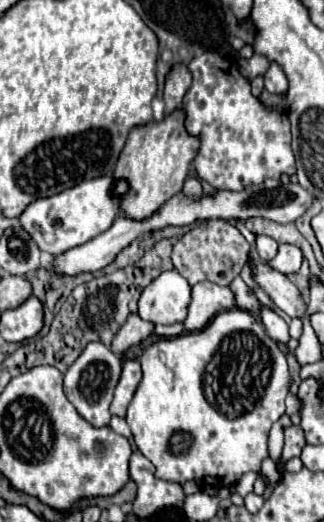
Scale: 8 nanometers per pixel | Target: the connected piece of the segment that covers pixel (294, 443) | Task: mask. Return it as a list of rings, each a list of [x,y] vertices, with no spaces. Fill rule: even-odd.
[[[289,427],[285,431],[285,447],[283,447],[283,455],[281,455],[281,465],[285,465],[291,457],[297,457],[301,455],[301,449],[305,445],[305,439],[303,439],[303,431],[301,427]]]

